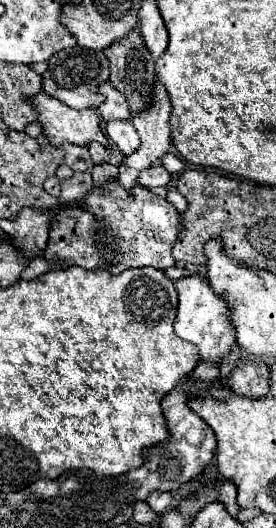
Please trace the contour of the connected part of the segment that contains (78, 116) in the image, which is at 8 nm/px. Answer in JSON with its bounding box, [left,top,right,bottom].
[31,92,109,146]

